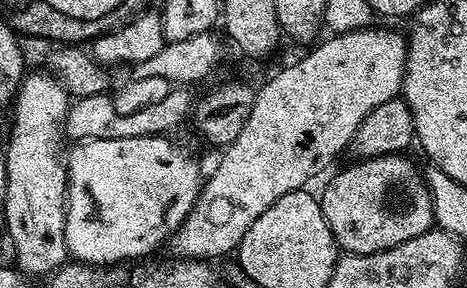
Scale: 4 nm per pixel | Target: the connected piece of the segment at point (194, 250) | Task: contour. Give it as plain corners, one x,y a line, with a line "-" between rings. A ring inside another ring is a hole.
369,28
367,30
355,30
354,32
346,32
345,34
332,34
324,43
313,45
312,50
305,58
300,58
297,62
292,62
289,66
284,66
264,87
256,90
256,99
254,100
254,108
250,108
250,120
246,120
246,128
242,128
242,132
238,132
238,136
230,143
223,147
220,163
212,170
212,175
203,179
200,187
200,195
194,204
194,208
190,212
190,216
186,216
186,220
177,228
175,234
170,239
170,247
172,246
172,254
177,258
203,258
205,260
217,260
223,254
228,254
237,249
242,240
242,236
246,236
246,232
250,232
250,224
254,224
254,220
258,220
258,216
262,216
262,212
266,212
266,208
270,208
270,204
274,204
274,200
278,200
282,196
286,196
295,190
305,189
315,174
320,174
340,153
347,151
351,144
352,137
358,132
358,126
362,124
362,120
366,115
380,104
390,101
401,93
404,85
404,65
406,64
406,56
408,55
408,43
403,33
395,34
392,30
376,30
377,28

